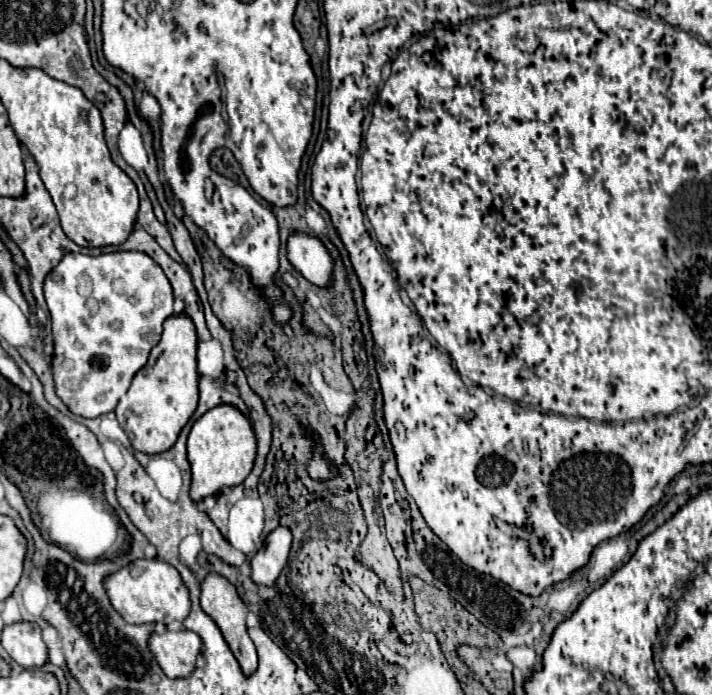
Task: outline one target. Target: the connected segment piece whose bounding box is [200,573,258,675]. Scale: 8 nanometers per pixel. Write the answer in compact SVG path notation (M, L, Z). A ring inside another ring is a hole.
M208 573L206 579L202 581L202 595L200 595L200 605L204 607L204 611L216 621L216 625L220 627L228 647L232 647L232 653L236 655L242 671L246 675L250 675L254 669L256 669L256 663L258 663L258 657L256 657L256 649L254 649L254 643L252 639L248 637L248 631L246 631L246 615L248 615L248 607L246 603L240 599L236 587L224 579L222 575L218 573Z

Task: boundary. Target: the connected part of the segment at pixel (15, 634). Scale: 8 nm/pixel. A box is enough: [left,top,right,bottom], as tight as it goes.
[2,621,48,669]

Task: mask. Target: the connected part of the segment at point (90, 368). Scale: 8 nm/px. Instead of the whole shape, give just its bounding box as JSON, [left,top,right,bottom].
[44,251,174,417]

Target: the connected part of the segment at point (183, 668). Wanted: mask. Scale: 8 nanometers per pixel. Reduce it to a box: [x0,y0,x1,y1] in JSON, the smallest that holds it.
[150,629,202,679]

